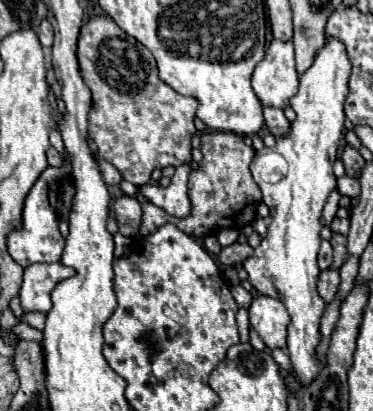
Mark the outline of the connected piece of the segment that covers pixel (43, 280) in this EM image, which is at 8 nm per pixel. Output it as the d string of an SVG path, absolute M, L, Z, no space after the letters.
M36 263L24 269L24 281L20 289L20 303L24 313L28 311L42 311L48 313L52 307L50 293L52 289L68 279L74 277L76 271L64 263Z

